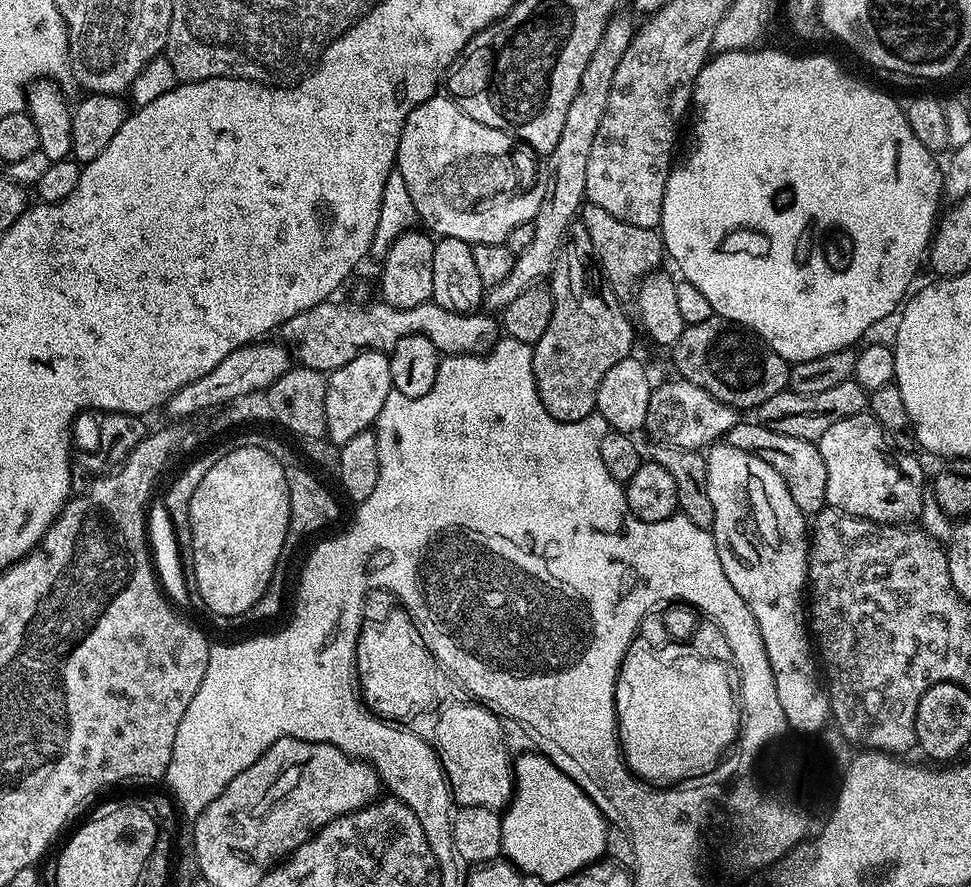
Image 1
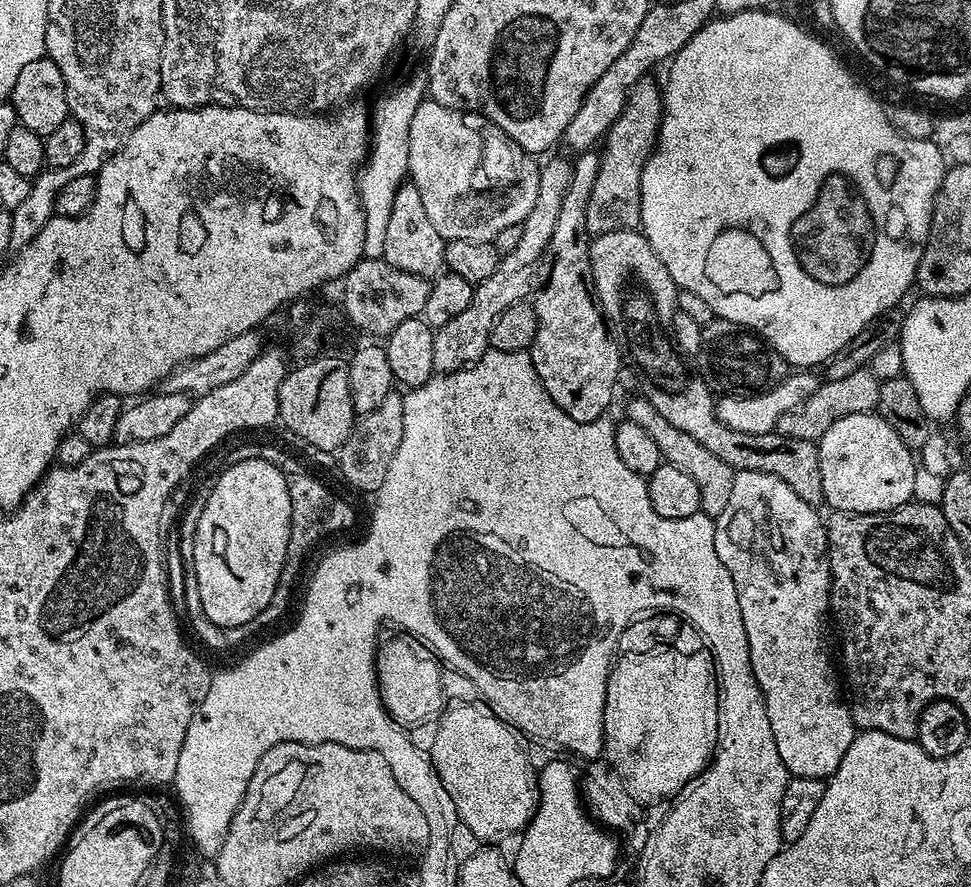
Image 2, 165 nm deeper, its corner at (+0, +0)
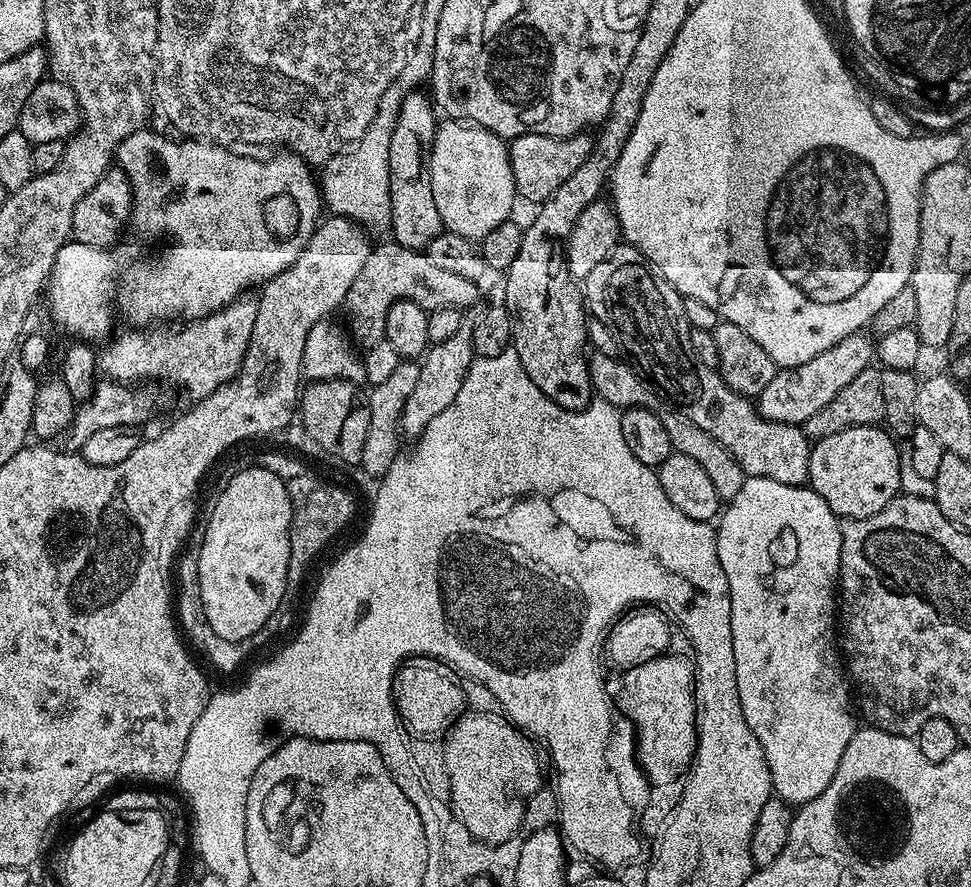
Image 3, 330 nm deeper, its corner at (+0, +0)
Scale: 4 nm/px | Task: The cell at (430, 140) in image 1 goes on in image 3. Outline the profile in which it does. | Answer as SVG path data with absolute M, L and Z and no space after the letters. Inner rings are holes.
M444 118L437 123L432 151L428 154L428 173L430 186L434 190L434 206L438 206L438 214L447 231L479 242L486 234L490 234L490 230L494 230L494 226L502 226L502 222L506 222L513 215L512 207L518 203L518 197L508 149L505 137L479 128L471 122Z

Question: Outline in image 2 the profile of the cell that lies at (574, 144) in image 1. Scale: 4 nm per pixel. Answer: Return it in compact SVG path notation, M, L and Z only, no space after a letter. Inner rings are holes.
M552 160L540 169L540 176L534 181L538 190L538 202L522 224L522 234L518 237L514 250L503 253L498 262L498 270L490 274L483 282L475 285L470 298L470 306L458 314L458 318L450 318L446 326L435 329L434 332L434 366L436 372L456 372L477 364L490 350L490 334L494 322L510 306L529 299L534 288L532 275L537 275L540 260L544 256L546 246L554 235L554 225L558 222L558 213L562 210L562 198L566 195L566 186L570 186L572 177L572 160Z

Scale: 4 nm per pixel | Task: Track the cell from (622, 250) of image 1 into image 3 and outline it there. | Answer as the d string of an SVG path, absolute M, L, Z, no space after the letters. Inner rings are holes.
M627 242L616 245L616 249L606 257L582 282L582 291L586 308L593 317L604 320L612 328L621 349L628 352L631 361L644 381L655 390L678 414L690 418L694 426L702 426L714 442L722 442L726 450L742 466L745 477L757 476L782 482L786 486L802 488L808 484L810 474L810 454L812 444L803 427L794 424L783 424L766 419L749 397L738 394L726 386L716 368L706 366L696 356L692 345L692 327L688 324L684 297L660 277L660 273L648 263L648 259Z

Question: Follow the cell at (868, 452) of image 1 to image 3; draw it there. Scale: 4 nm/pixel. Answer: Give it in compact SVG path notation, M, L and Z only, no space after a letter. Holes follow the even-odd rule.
M874 424L838 430L838 434L830 434L830 438L822 438L812 444L808 484L823 498L826 506L830 506L830 510L838 518L861 520L878 514L878 510L885 508L902 492L900 486L901 449L896 448L895 443L897 444L897 441L891 432Z

